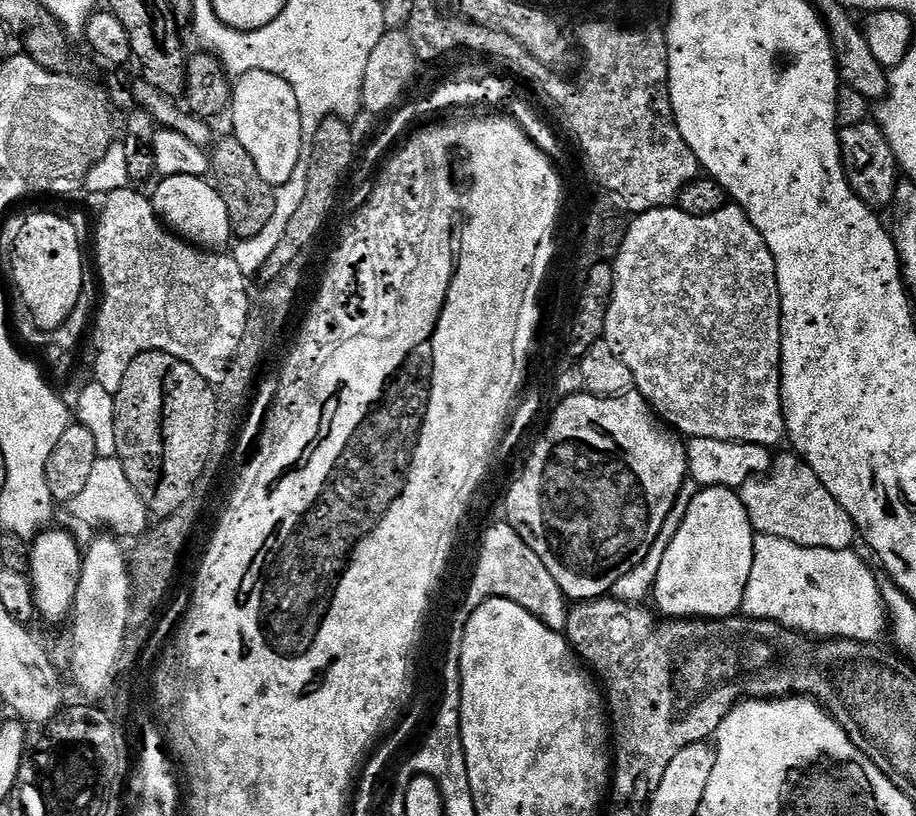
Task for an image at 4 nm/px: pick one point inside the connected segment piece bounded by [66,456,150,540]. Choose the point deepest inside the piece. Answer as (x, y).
(109, 498)

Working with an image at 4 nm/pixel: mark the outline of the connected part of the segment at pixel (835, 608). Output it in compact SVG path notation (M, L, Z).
M757 533L754 542L754 566L747 584L742 612L757 622L775 623L798 634L819 638L856 640L877 643L888 628L887 608L883 589L877 584L875 571L853 549L822 550L821 547L802 547L773 535Z

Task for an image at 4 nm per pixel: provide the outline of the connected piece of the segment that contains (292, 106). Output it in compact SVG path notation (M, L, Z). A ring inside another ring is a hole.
M250 70L235 77L232 84L231 114L231 131L250 157L254 158L262 178L273 186L289 181L302 149L302 114L298 110L298 98L294 98L290 82L266 70Z

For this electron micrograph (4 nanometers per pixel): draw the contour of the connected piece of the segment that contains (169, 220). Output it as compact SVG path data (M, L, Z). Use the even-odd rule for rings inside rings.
M166 176L159 182L161 184L150 192L152 208L175 235L204 250L224 250L233 243L230 214L222 194L211 179L203 176Z

